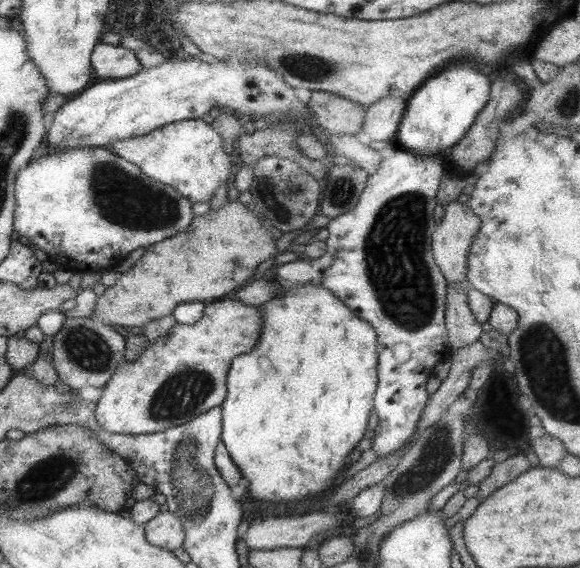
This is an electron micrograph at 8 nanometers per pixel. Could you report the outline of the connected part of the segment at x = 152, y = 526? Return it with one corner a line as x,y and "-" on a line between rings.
158,512
157,515
142,525
144,539
153,547
173,552
182,546
184,529
180,521
171,512

